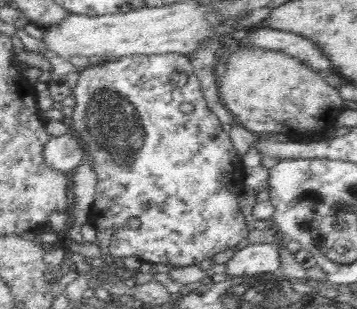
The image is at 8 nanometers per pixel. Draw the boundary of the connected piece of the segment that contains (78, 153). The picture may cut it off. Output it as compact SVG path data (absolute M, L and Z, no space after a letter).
M73 134L52 137L43 147L43 160L45 164L61 172L71 172L84 162L85 148Z

